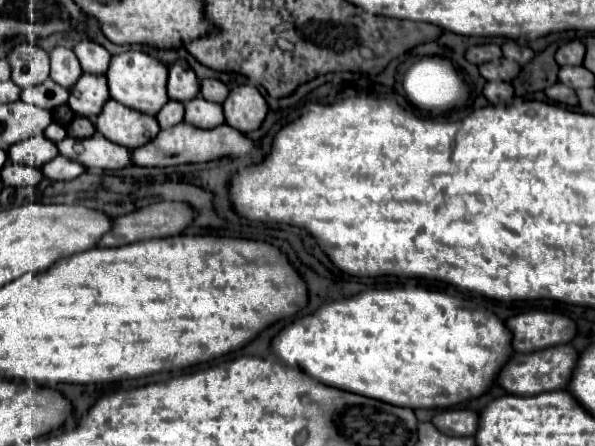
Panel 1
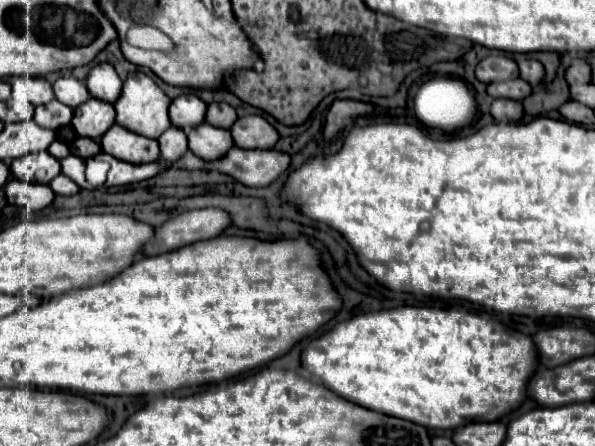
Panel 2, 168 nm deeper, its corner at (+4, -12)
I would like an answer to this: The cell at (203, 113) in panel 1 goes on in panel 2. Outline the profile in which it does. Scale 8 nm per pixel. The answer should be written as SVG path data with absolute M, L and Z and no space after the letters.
M202 122L188 130L188 146L196 156L204 160L216 160L222 158L228 148L234 146L234 140L228 130Z

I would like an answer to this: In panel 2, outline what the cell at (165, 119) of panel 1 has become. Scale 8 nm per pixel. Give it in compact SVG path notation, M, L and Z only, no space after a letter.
M170 126L166 132L162 132L162 136L158 138L158 144L164 160L178 160L188 150L186 134L182 128L176 128L176 126Z

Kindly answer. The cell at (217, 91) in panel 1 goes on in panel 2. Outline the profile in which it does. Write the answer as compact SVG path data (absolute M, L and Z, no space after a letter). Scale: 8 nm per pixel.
M212 102L208 104L208 110L206 110L206 122L212 124L212 126L220 126L220 128L230 128L236 120L236 110L226 104L226 102Z

